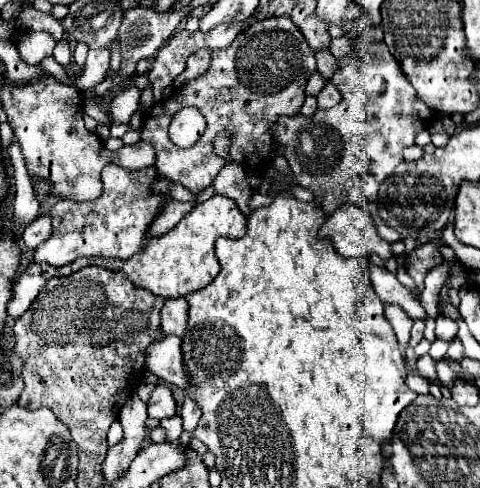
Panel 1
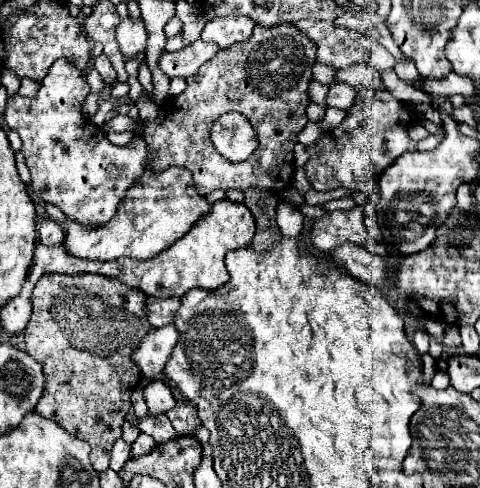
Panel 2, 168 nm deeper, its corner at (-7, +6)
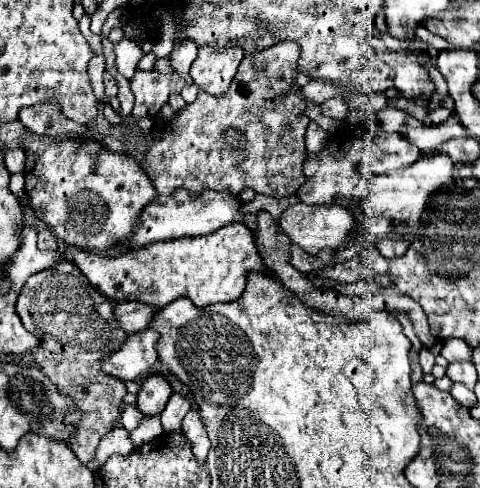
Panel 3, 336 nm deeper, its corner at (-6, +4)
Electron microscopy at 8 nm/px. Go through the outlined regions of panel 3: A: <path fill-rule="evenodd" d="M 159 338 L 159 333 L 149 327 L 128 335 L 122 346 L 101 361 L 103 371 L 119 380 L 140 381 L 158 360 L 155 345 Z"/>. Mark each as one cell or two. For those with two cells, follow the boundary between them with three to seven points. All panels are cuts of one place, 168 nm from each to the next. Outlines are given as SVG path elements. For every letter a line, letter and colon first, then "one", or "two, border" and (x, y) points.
A: one

